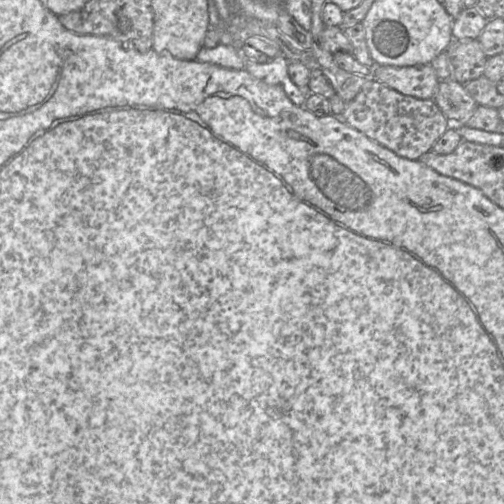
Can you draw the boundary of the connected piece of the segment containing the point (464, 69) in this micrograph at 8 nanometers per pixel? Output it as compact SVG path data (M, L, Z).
M478 39L453 40L446 52L455 81L465 84L483 75L488 57Z

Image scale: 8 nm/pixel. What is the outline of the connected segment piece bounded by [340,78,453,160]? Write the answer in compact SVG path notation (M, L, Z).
M368 78L354 99L346 103L340 118L370 139L410 160L418 160L431 151L435 142L453 125L434 99L401 94L374 78Z

